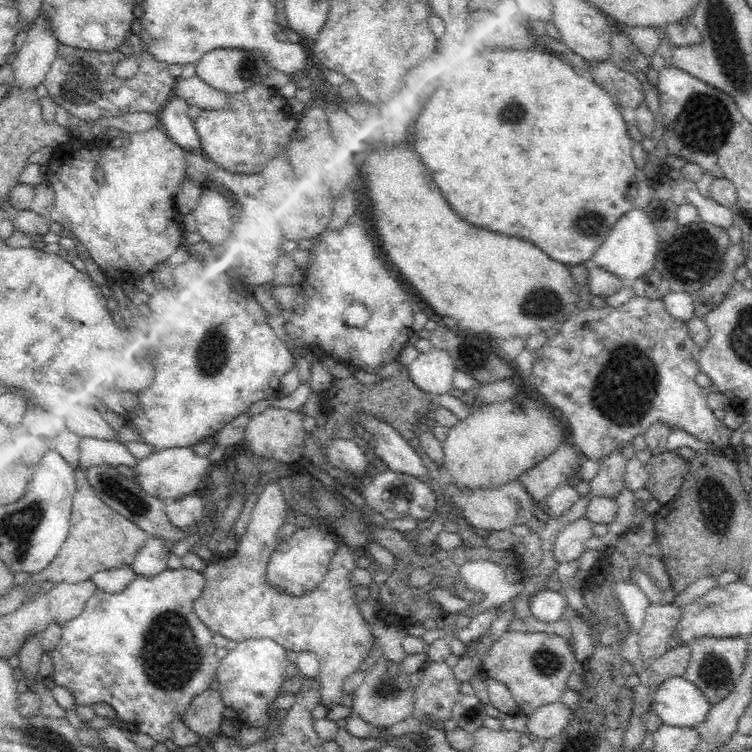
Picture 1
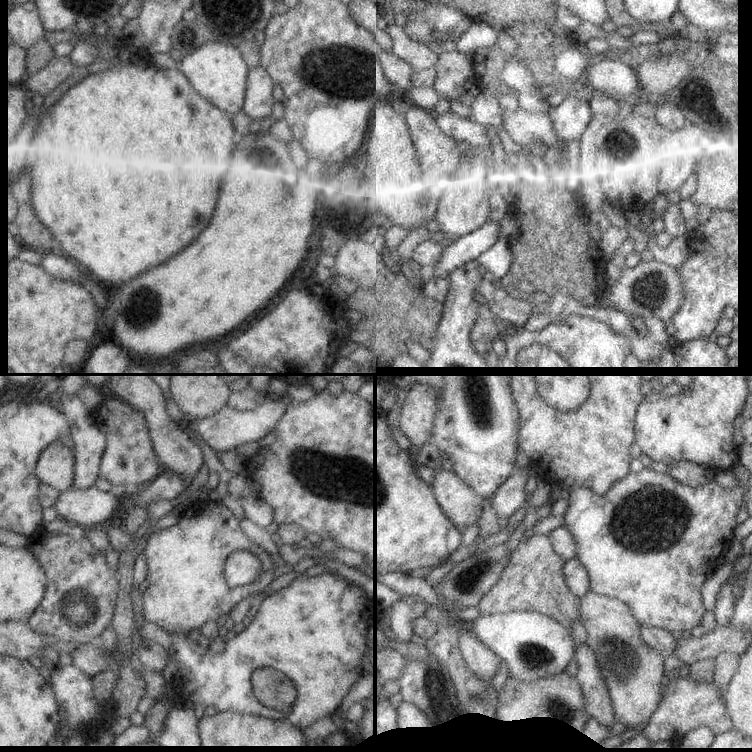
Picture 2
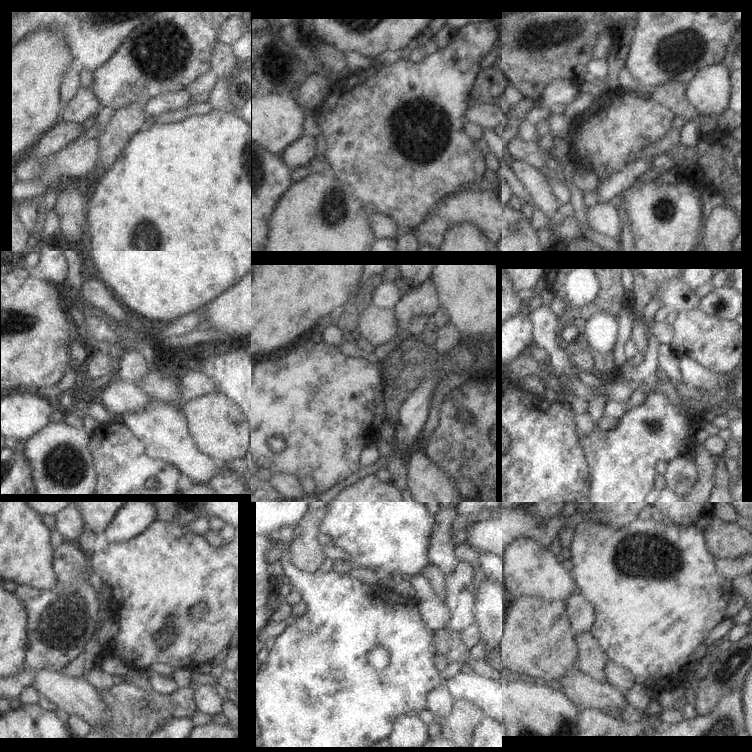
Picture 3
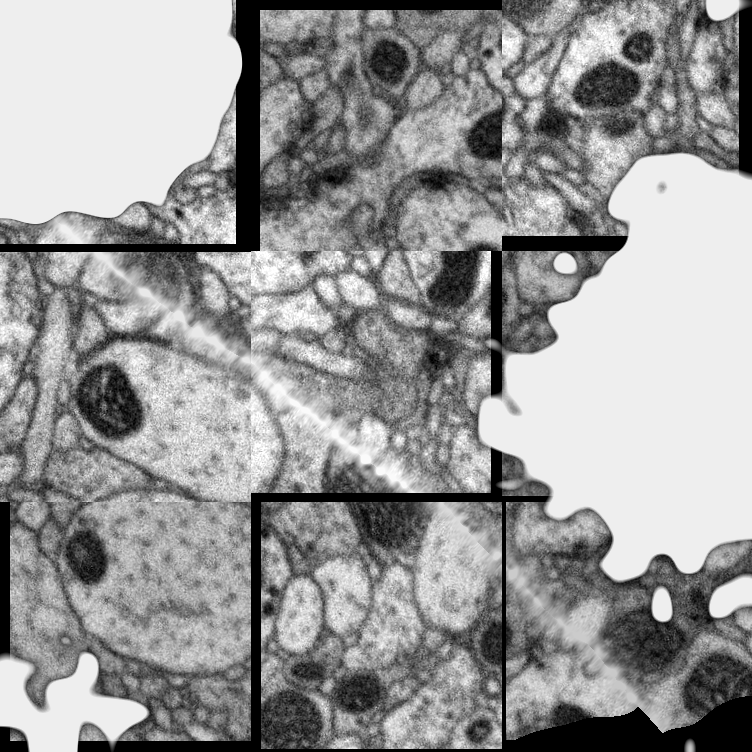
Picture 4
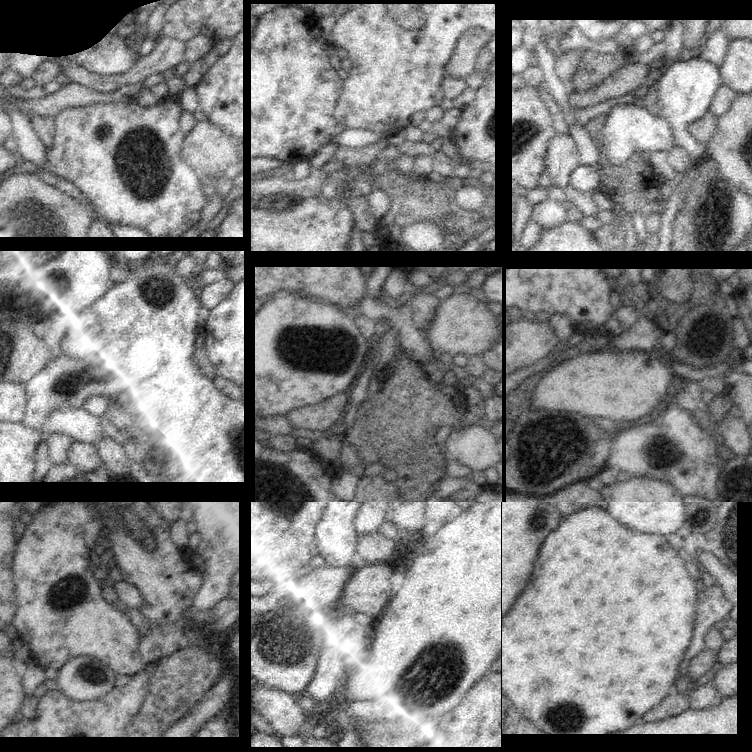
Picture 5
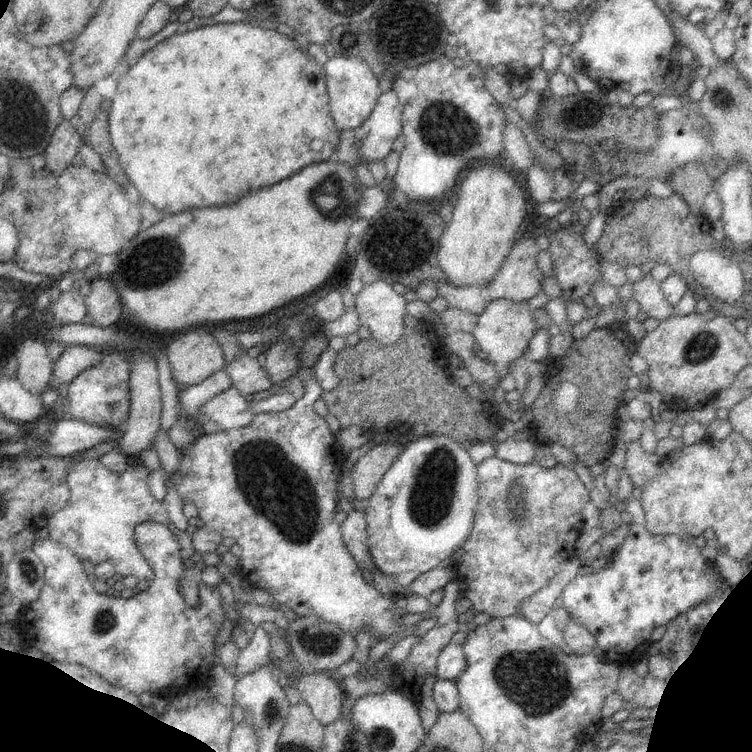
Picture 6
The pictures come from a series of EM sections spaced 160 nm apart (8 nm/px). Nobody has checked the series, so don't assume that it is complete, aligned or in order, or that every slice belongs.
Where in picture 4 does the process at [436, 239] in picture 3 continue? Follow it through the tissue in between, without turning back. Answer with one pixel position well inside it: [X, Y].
[473, 460]

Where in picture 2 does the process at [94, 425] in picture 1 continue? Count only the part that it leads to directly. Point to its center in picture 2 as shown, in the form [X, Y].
[404, 612]

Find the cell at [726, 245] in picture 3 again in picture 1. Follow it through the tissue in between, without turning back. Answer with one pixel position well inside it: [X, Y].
[548, 722]

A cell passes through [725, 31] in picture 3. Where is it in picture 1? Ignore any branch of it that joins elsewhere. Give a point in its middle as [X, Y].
[716, 665]

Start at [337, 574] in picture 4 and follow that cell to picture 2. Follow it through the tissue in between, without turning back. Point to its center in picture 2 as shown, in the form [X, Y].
[257, 101]

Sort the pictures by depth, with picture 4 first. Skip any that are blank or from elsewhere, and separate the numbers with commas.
4, 5, 6, 2, 1, 3

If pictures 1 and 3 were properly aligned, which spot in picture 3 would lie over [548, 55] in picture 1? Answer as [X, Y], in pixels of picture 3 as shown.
[84, 200]

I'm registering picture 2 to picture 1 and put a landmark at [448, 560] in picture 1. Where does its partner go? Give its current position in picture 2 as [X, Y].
[532, 231]

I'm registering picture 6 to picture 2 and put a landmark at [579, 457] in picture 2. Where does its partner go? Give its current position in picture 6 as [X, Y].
[501, 585]

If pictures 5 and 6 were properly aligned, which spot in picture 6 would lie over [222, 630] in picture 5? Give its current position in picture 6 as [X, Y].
[101, 459]

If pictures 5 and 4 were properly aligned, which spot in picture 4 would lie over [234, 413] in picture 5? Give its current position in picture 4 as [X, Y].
[381, 222]

